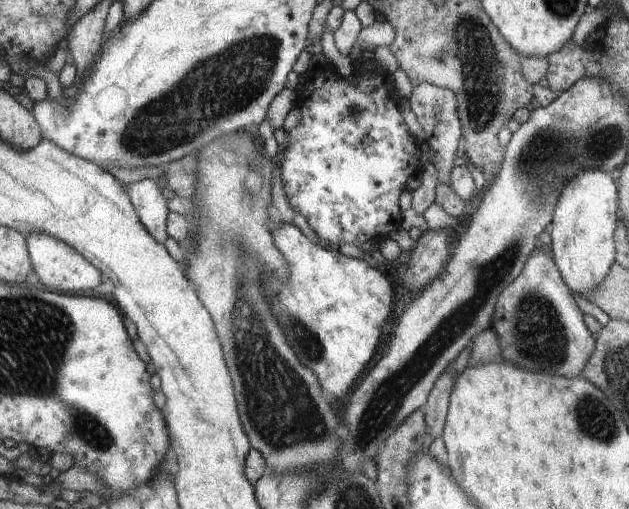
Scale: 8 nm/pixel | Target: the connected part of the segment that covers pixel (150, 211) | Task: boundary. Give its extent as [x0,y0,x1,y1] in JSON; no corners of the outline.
[126,178,169,243]

